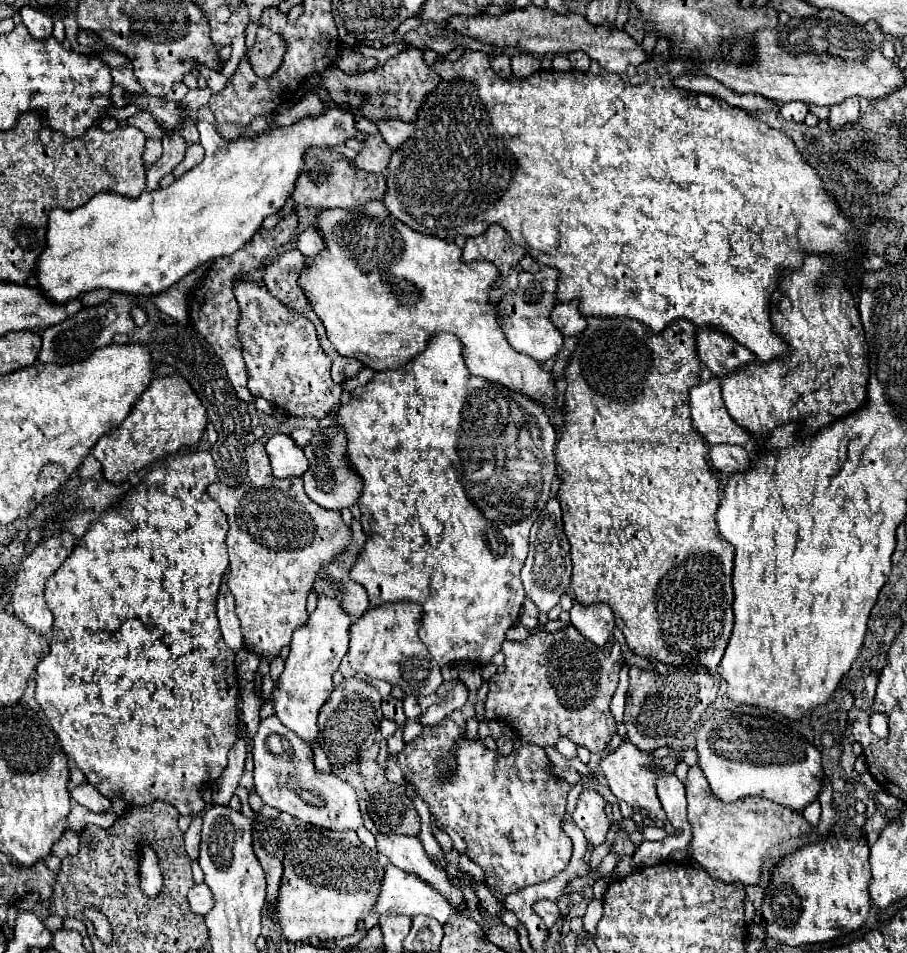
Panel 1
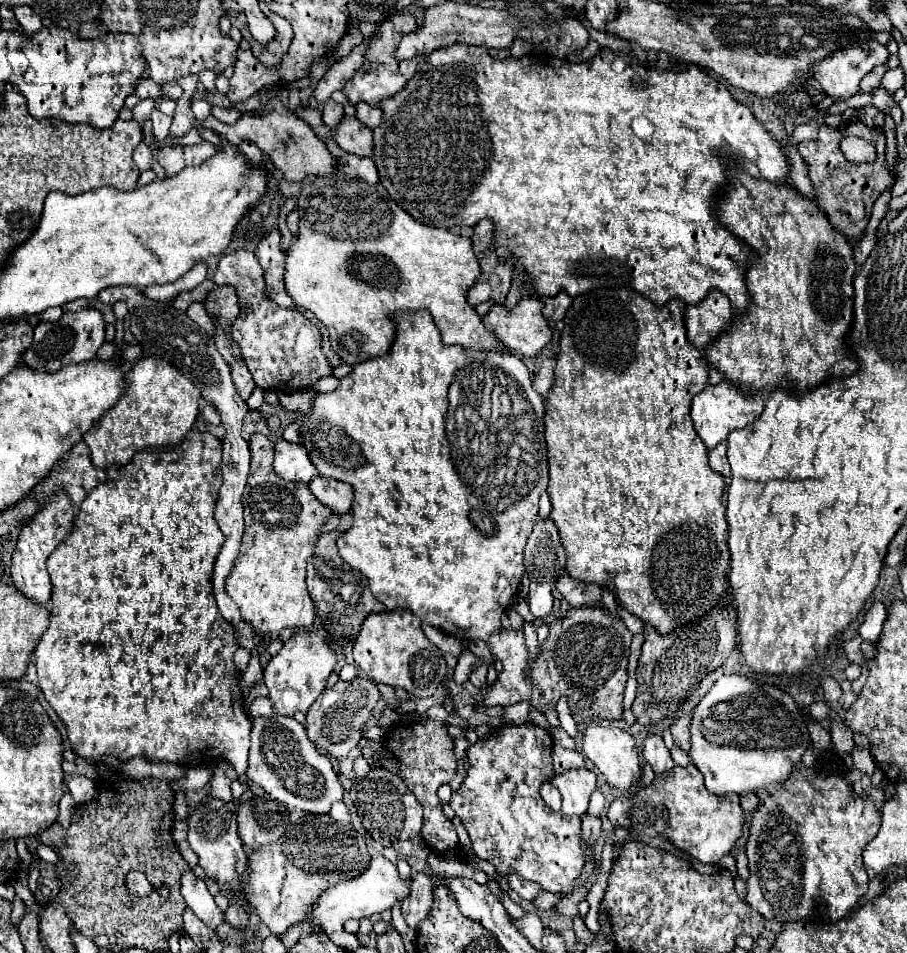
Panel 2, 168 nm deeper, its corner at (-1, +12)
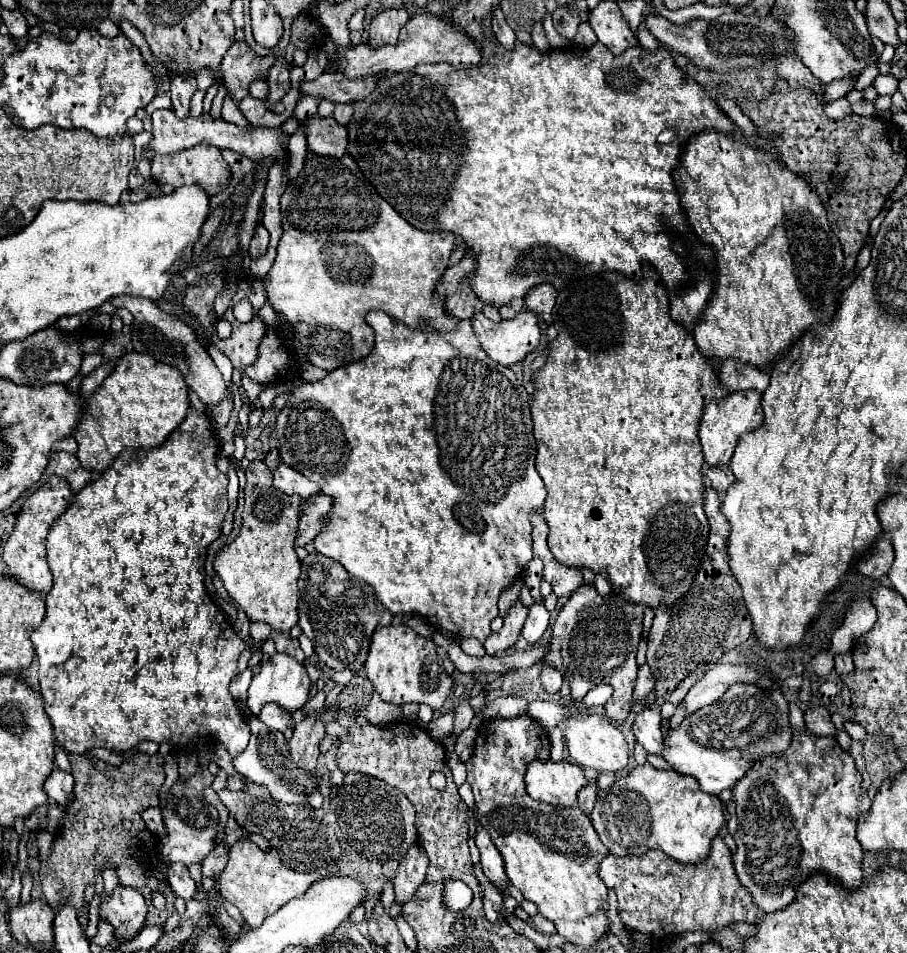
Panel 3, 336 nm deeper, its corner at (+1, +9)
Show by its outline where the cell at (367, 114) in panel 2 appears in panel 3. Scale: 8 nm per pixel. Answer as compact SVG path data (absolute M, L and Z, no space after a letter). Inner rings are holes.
M335 104L335 112L333 112L333 118L347 126L351 120L353 120L353 106L351 104Z

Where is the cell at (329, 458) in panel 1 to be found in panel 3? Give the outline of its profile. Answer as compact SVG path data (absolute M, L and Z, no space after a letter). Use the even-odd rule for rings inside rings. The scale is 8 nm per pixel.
M319 492L315 496L309 496L305 510L301 510L299 516L299 534L297 534L297 546L307 546L325 526L325 516L329 516L333 506L331 496Z

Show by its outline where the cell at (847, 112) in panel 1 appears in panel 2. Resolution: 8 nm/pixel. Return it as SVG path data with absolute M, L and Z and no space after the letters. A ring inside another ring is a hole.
M869 35L867 43L865 45L851 45L847 49L841 49L841 51L835 51L831 55L827 55L823 61L819 61L813 69L813 77L819 81L821 89L833 97L833 99L849 99L853 97L855 93L859 93L859 83L861 79L877 65L883 65L887 63L889 59L889 51L885 45L877 43L875 37Z

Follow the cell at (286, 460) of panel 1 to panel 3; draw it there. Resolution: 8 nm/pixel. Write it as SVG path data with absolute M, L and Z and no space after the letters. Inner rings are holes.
M283 462L275 468L273 474L275 474L273 484L275 484L275 488L279 488L281 492L299 494L303 500L307 500L311 494L321 492L321 490L319 490L319 484L311 482L307 476L303 476L301 472L297 472L295 468L291 468L291 466L283 464Z

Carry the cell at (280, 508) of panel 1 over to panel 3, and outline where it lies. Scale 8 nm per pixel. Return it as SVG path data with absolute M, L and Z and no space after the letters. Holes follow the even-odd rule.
M253 460L247 470L247 484L243 488L245 506L243 506L243 524L239 536L223 548L215 558L215 570L225 584L229 596L241 606L241 610L249 616L251 622L265 622L273 630L289 632L299 620L299 588L297 580L301 576L301 562L295 552L295 536L299 524L299 512L303 500L299 496L287 496L273 486L273 472L265 466L263 460Z

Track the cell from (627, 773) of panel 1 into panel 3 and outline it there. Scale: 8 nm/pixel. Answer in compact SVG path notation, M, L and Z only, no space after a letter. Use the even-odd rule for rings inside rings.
M579 714L567 720L565 730L565 744L571 760L583 768L593 768L595 772L611 772L611 774L623 774L629 760L629 748L627 740L621 734L621 730L609 722L603 716L595 714Z

